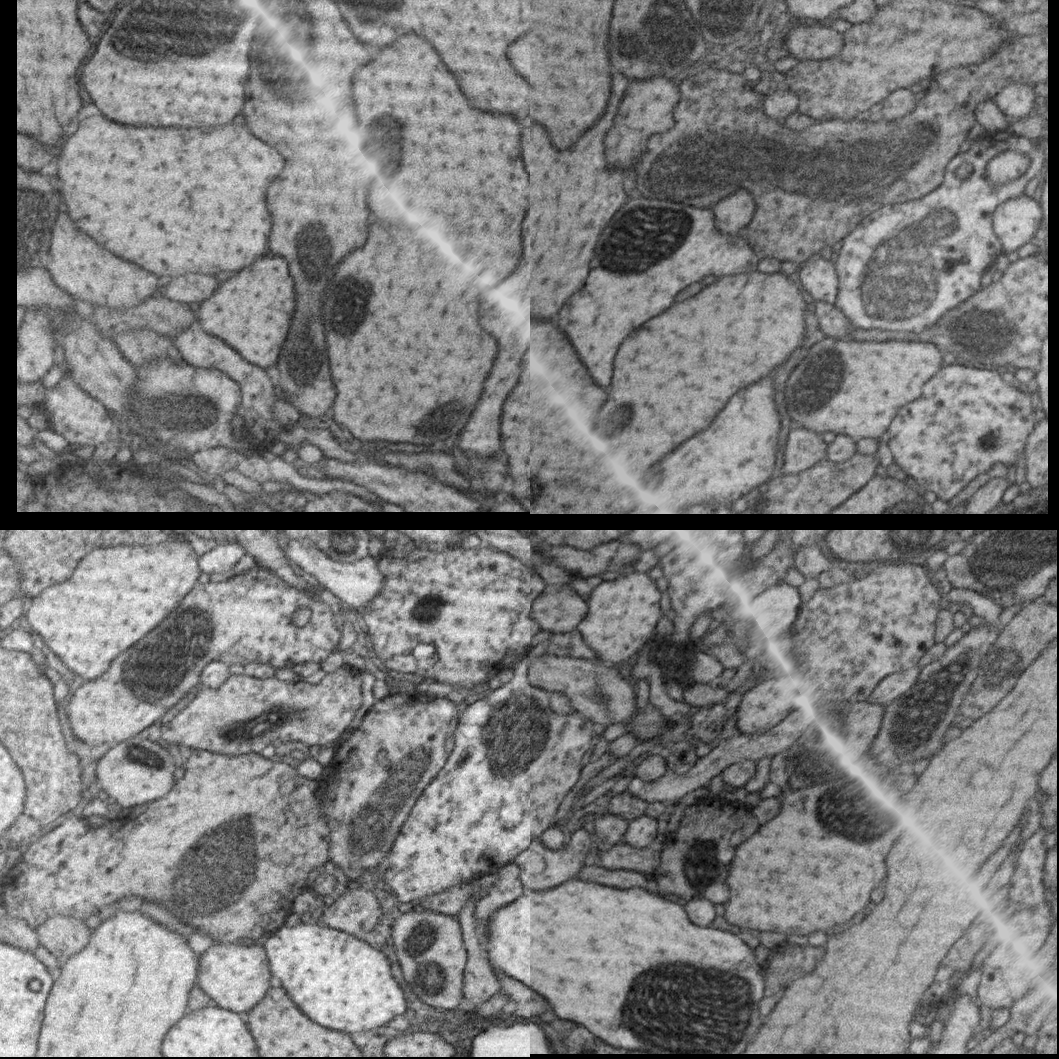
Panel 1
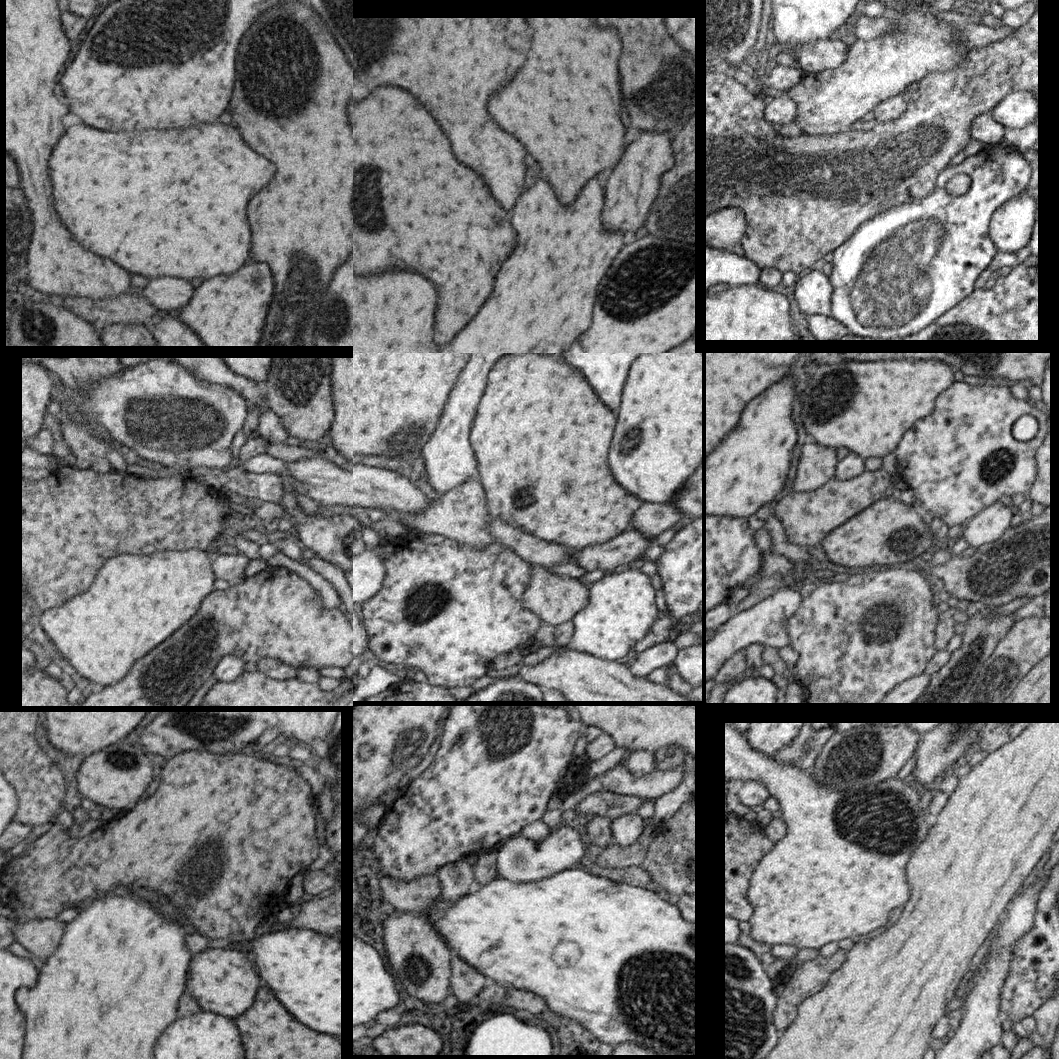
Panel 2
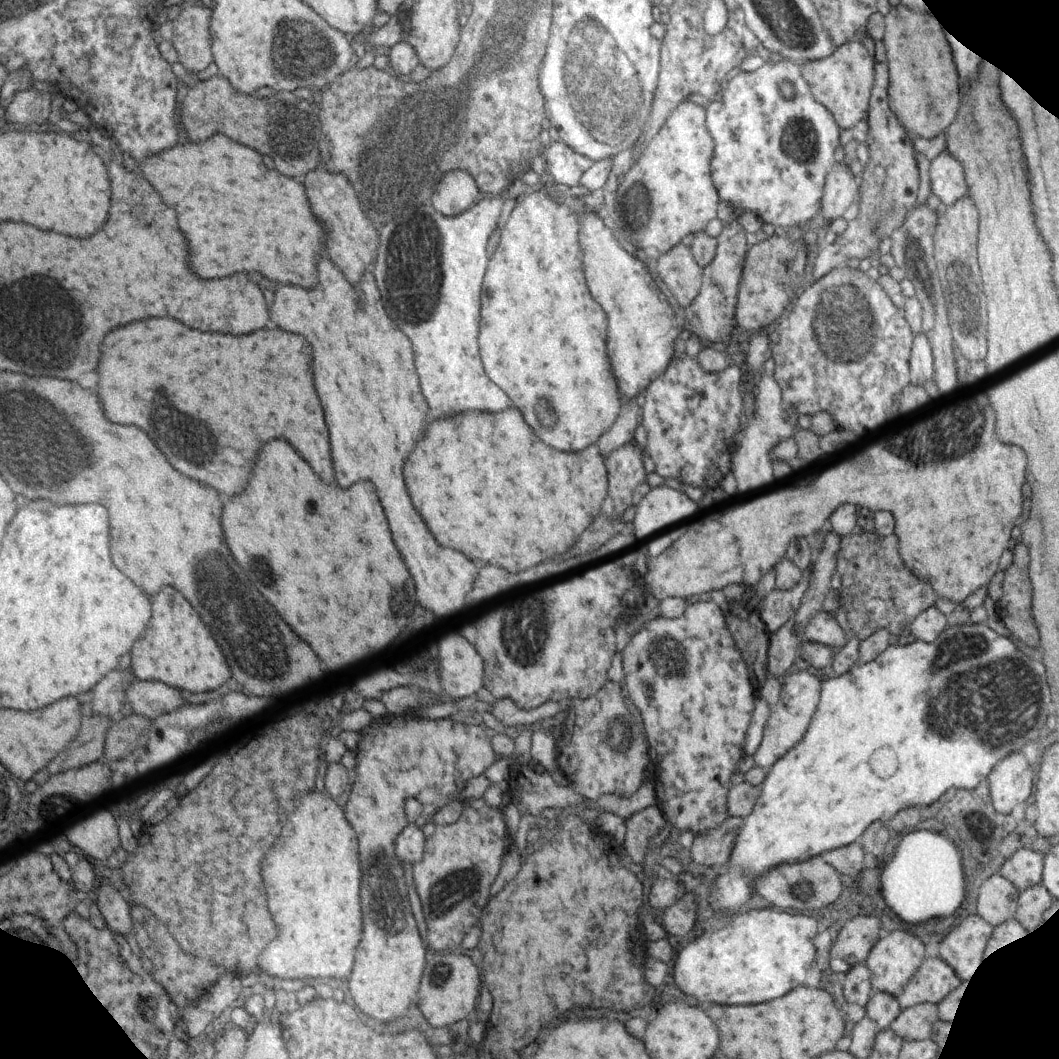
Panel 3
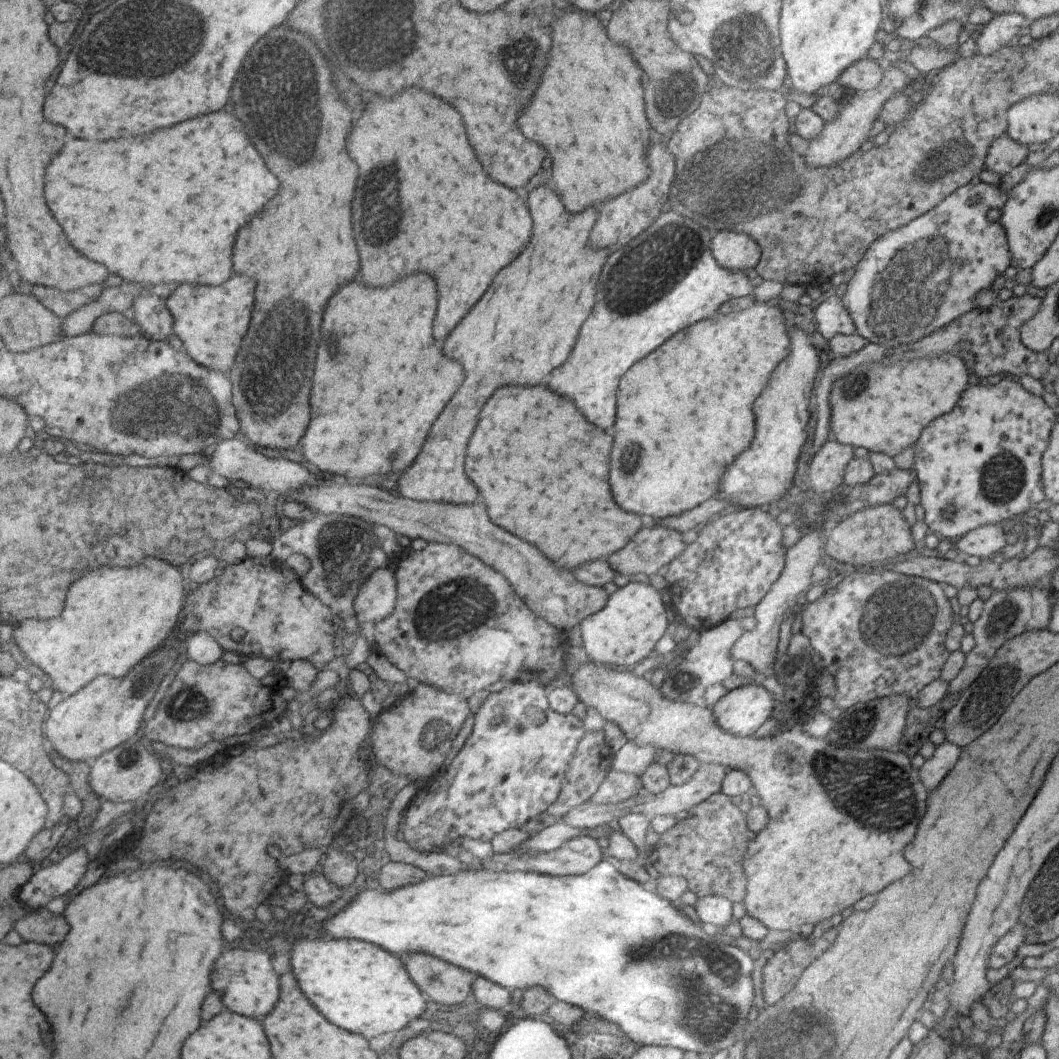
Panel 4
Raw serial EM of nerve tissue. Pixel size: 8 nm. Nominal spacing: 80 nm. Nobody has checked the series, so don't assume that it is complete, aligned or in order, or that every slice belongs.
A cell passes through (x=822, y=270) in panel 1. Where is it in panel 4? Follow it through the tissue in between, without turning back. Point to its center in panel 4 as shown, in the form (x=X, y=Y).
(x=832, y=319)

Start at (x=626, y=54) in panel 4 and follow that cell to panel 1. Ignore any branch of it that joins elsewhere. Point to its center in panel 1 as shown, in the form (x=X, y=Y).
(x=555, y=63)

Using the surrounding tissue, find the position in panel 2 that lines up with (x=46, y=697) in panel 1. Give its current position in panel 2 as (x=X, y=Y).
(x=62, y=699)

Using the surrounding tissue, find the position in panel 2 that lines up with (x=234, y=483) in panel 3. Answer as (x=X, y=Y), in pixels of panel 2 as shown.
(x=367, y=281)

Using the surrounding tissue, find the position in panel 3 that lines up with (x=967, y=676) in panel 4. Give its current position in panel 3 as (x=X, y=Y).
(x=933, y=309)

